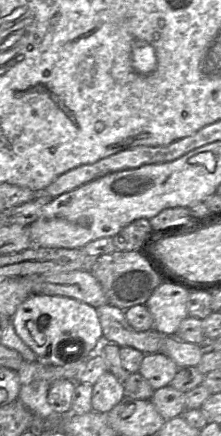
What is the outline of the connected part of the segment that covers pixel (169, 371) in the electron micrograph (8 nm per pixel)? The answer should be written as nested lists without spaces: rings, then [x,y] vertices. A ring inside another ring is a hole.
[[[157,352],[145,354],[138,372],[157,390],[170,385],[179,368],[170,357]]]

